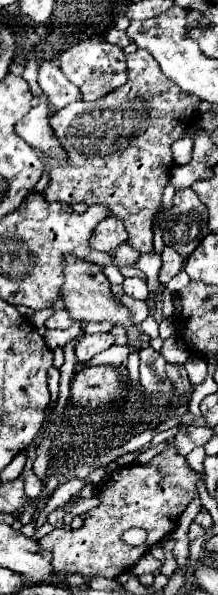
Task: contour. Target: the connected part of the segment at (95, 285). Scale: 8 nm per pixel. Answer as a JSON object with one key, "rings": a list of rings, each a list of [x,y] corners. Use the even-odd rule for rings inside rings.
{"rings":[[[70,256],[70,260],[66,260],[66,280],[62,286],[62,298],[66,302],[66,308],[72,316],[72,320],[86,320],[86,322],[112,322],[116,326],[124,326],[126,334],[128,334],[128,346],[134,346],[136,350],[142,348],[142,340],[140,340],[140,326],[136,326],[132,322],[132,312],[112,294],[110,290],[110,282],[104,276],[102,268],[94,268],[94,264],[86,264],[84,260],[74,260],[74,256]]]}

